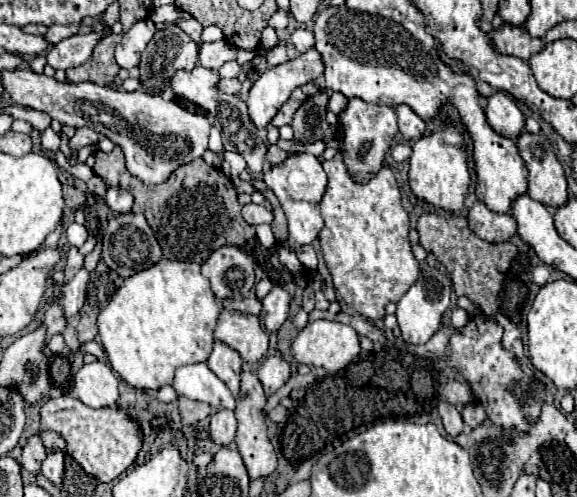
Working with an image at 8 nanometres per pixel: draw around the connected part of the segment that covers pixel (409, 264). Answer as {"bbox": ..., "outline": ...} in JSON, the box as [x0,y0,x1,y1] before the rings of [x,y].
{"bbox":[318,154,420,320],"outline":[[[336,154],[332,160],[326,160],[324,170],[328,174],[328,188],[320,202],[324,228],[318,238],[322,244],[324,262],[334,280],[334,288],[344,298],[344,302],[358,314],[372,320],[384,318],[384,306],[388,302],[398,302],[420,274],[418,260],[410,250],[410,240],[408,240],[410,220],[400,200],[396,172],[390,166],[382,166],[374,176],[368,178],[368,182],[356,182],[348,174],[348,168],[344,166],[344,158],[340,154]]]}

